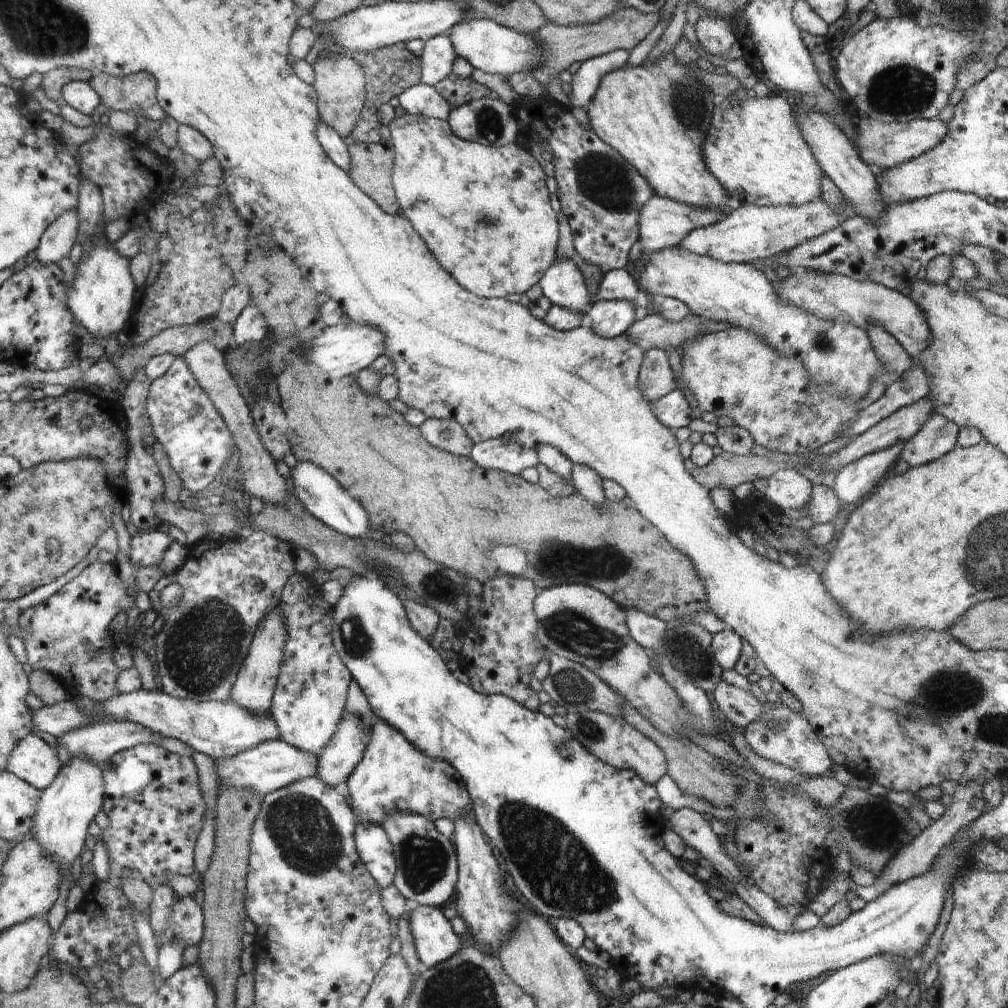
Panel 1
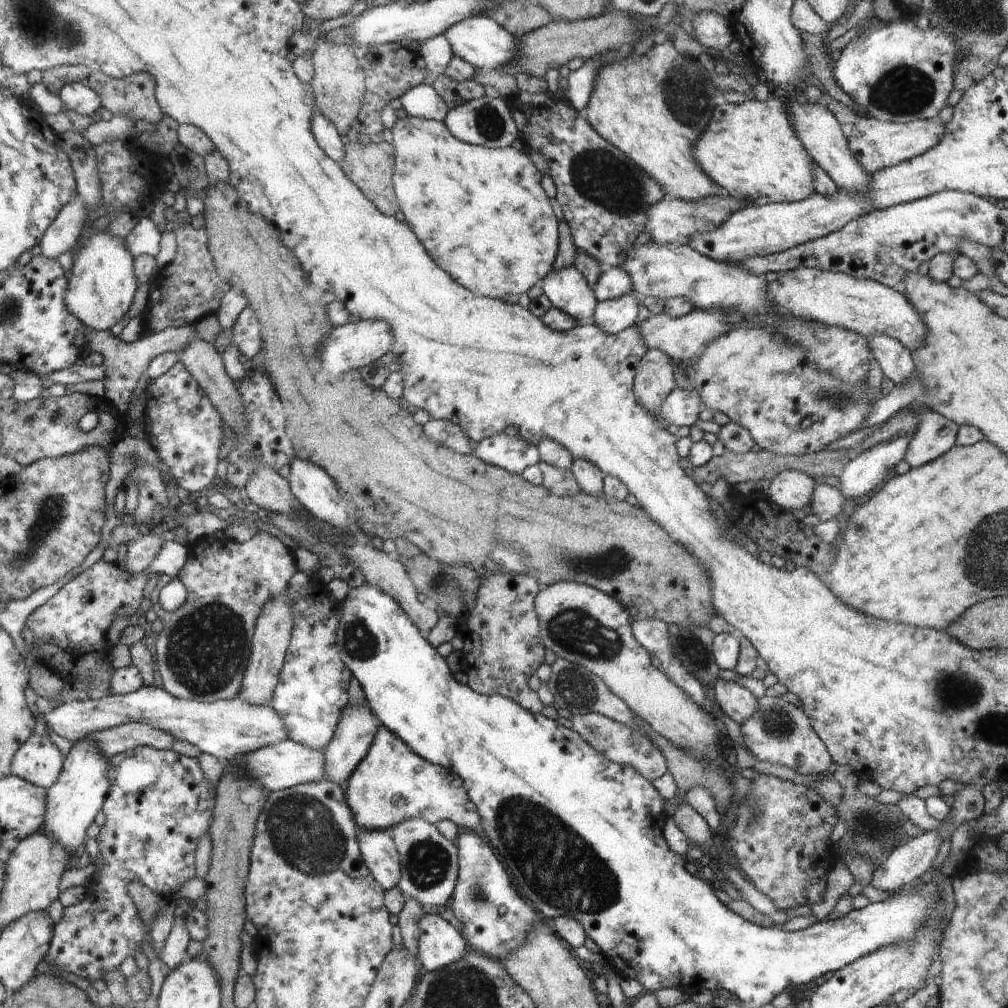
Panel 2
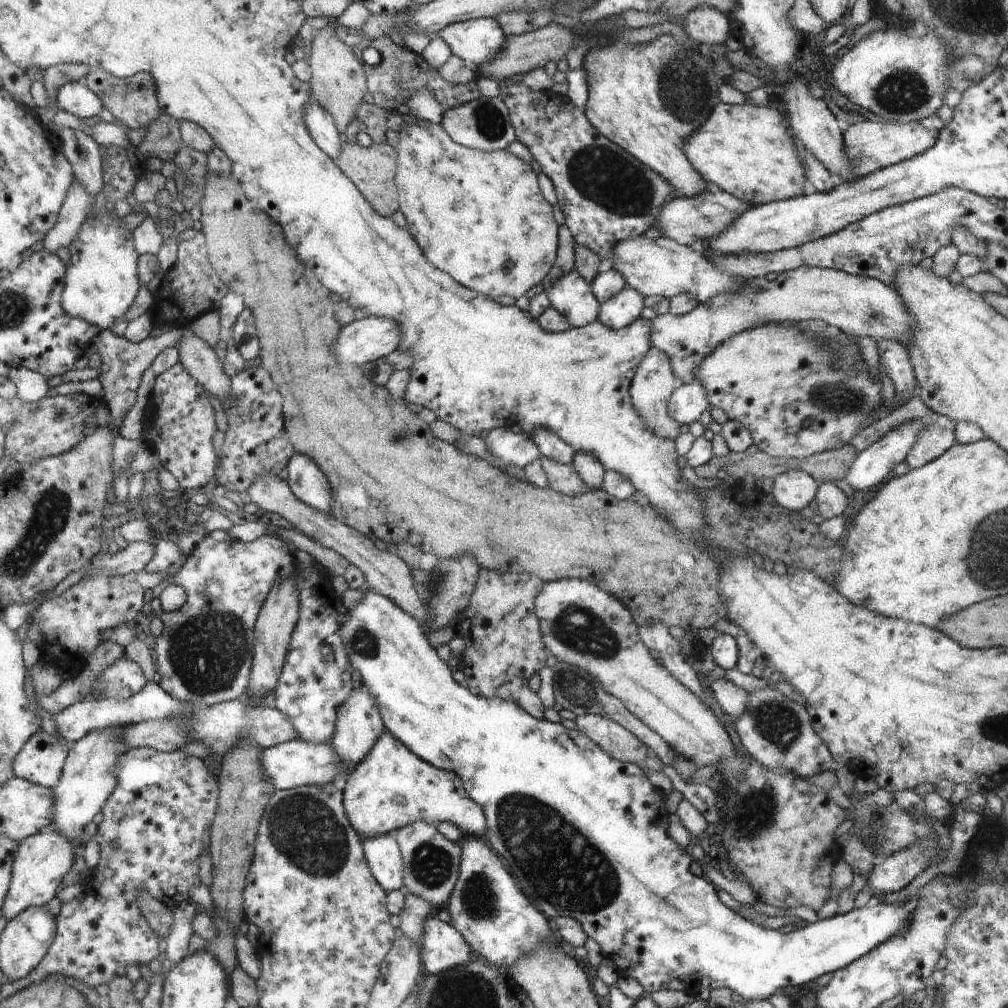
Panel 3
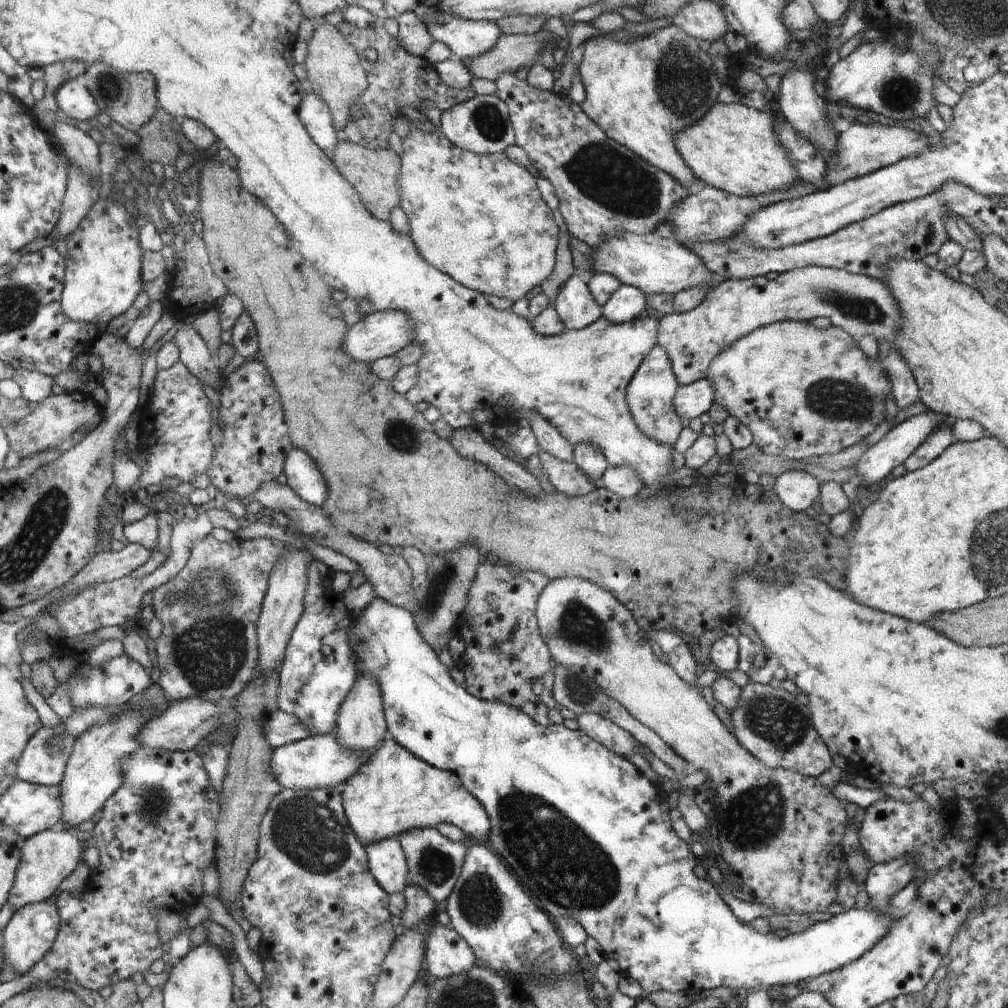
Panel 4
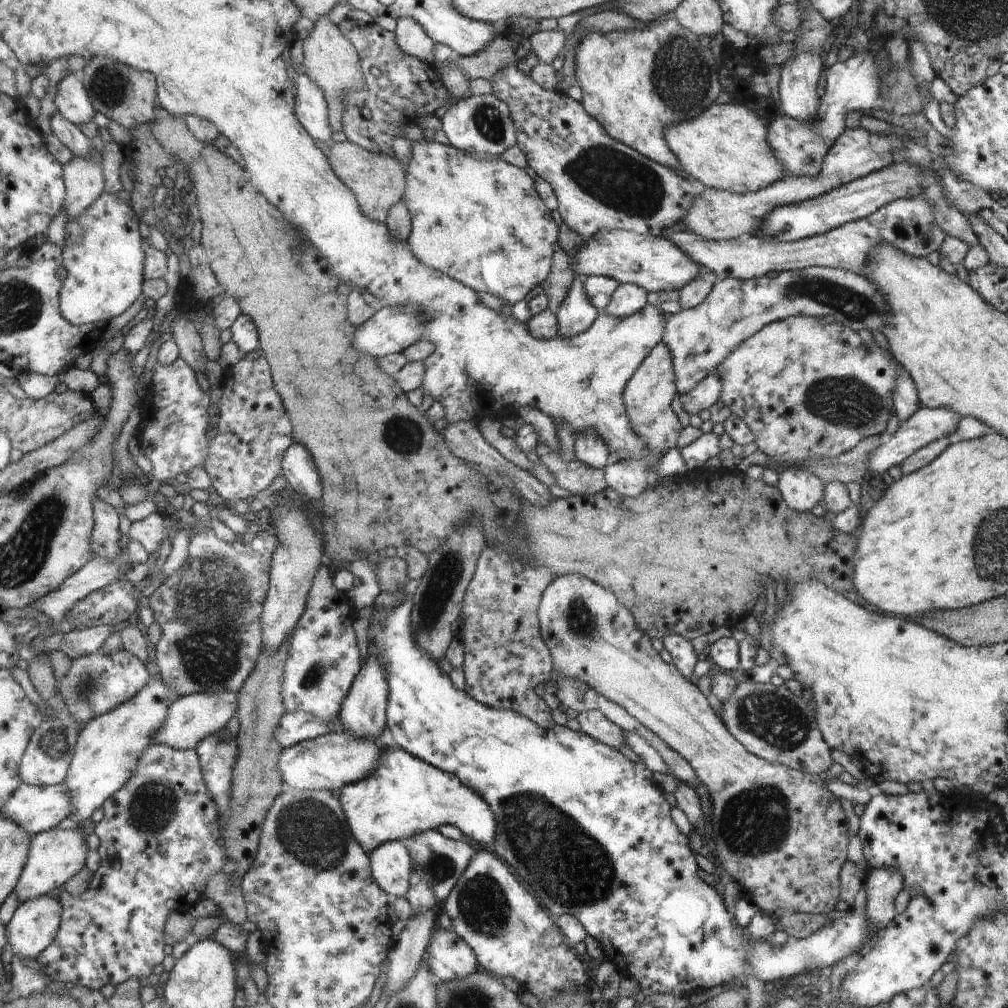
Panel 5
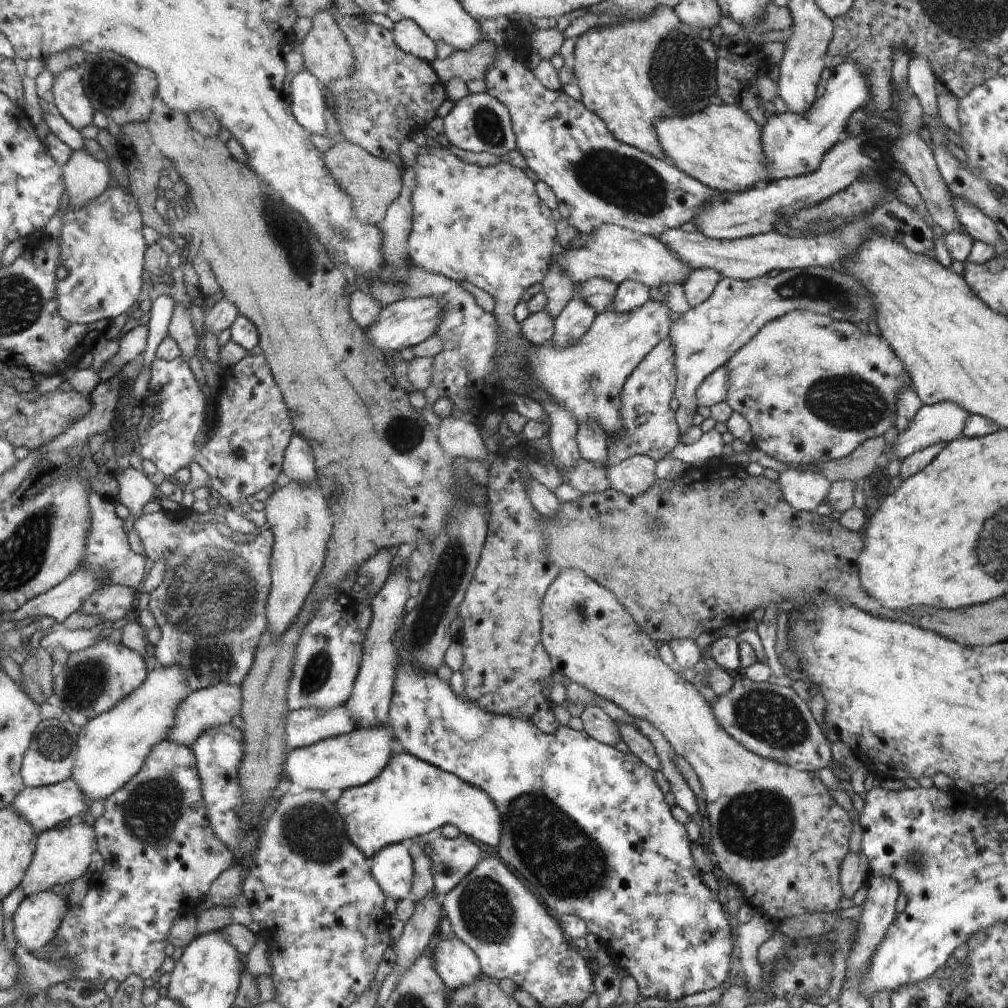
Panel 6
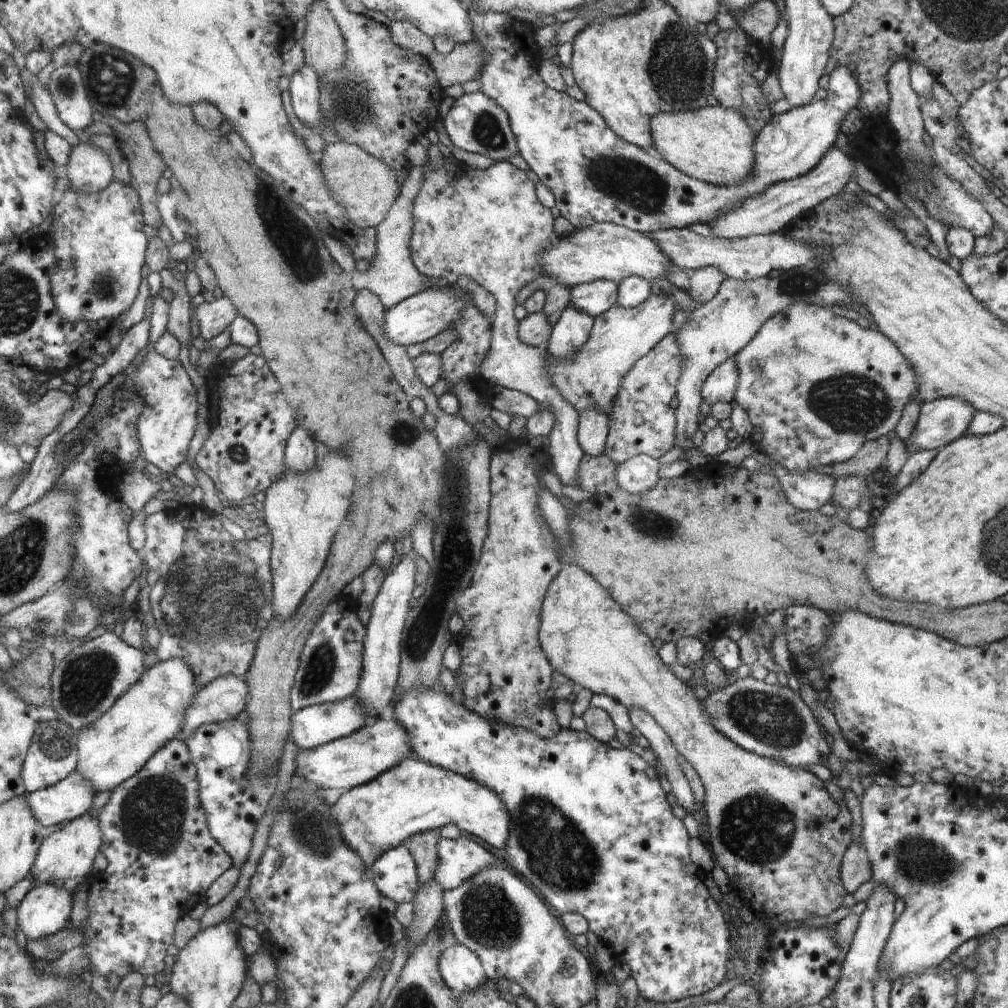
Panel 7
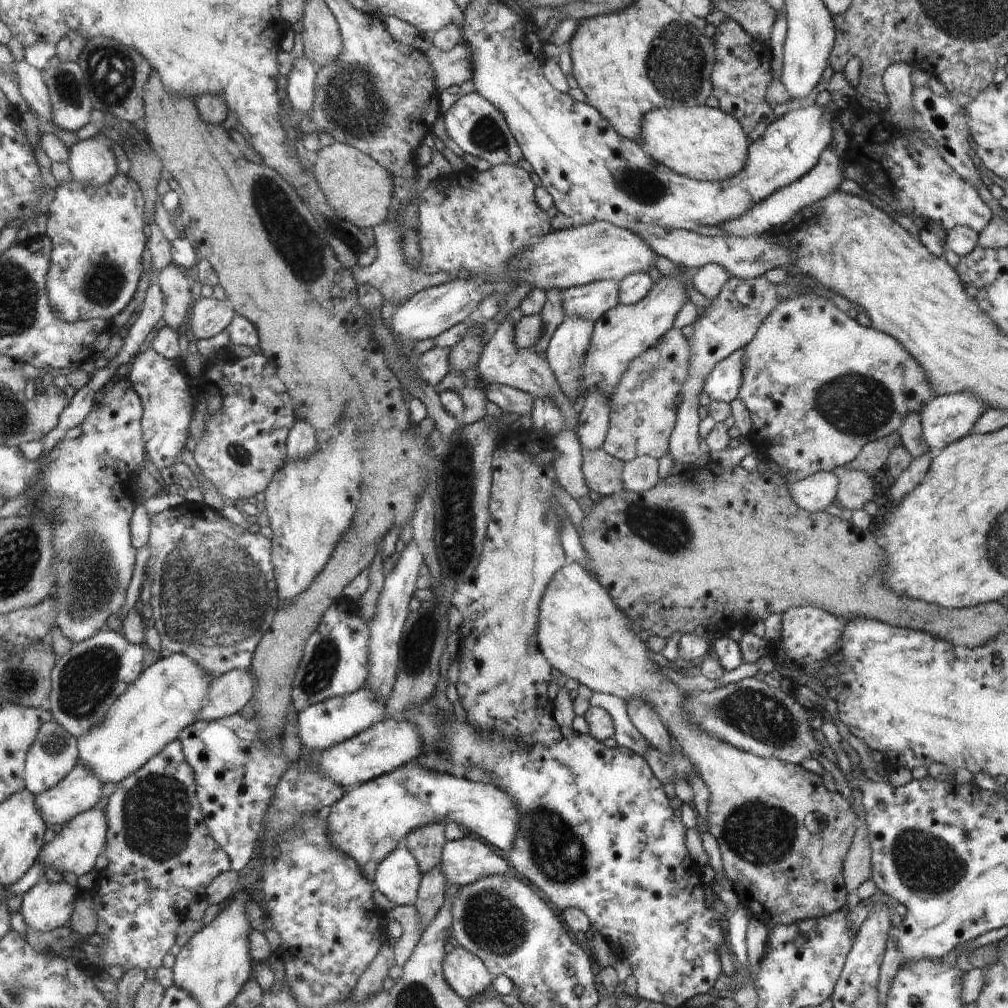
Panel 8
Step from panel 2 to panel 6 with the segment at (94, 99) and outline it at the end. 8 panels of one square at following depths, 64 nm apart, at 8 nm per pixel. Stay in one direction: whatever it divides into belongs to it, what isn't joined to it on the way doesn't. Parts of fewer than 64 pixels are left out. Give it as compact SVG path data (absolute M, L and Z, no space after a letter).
M70 68L55 76L52 97L62 115L78 130L94 125L96 108L88 97L82 71Z

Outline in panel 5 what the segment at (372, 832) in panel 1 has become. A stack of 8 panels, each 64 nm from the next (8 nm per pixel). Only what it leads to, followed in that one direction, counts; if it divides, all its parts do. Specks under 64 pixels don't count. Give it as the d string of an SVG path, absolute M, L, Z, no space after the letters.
M401 841L384 842L370 853L371 874L387 894L392 897L406 897L411 889L411 875L414 863L411 854Z

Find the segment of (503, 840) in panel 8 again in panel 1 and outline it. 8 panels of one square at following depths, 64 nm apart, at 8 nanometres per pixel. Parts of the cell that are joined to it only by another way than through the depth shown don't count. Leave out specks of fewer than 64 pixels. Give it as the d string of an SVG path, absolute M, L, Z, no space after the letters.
M376 719L364 757L346 783L351 806L360 814L362 823L382 826L398 812L421 815L432 823L444 818L454 822L468 814L468 810L473 811L470 792L450 763L429 758L402 732Z

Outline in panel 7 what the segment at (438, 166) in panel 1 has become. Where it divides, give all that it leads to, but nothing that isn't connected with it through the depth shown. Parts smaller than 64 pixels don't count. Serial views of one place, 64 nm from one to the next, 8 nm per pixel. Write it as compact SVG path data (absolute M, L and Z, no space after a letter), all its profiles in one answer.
M445 158L445 164L438 169L437 171L430 171L426 175L424 184L421 184L422 188L418 192L417 197L414 199L413 203L413 230L411 233L409 250L410 258L412 264L416 267L418 272L421 272L426 277L440 277L441 279L446 279L450 286L456 285L456 280L460 276L468 276L472 278L474 282L477 282L484 288L488 290L490 294L494 295L496 299L496 312L492 317L492 322L494 324L492 338L491 338L491 348L484 366L480 370L480 375L484 380L492 382L492 384L502 385L508 389L514 389L515 391L520 391L530 395L534 400L539 404L540 407L551 410L552 414L555 416L555 425L549 434L550 438L550 447L549 447L549 456L550 456L550 466L551 470L558 476L561 481L562 486L574 486L577 484L578 471L580 468L580 463L582 462L582 457L585 455L585 452L582 450L580 443L577 439L577 428L579 425L579 412L574 410L570 406L569 402L562 396L562 393L553 385L551 374L549 373L549 362L547 361L547 350L545 346L540 347L531 347L528 344L522 342L519 338L519 321L514 317L514 308L517 305L515 298L519 290L528 282L532 280L539 280L540 276L543 274L542 263L539 262L539 254L543 253L544 249L550 248L550 234L552 234L552 228L555 228L554 225L554 216L550 214L550 209L542 206L536 192L534 192L534 183L530 182L528 176L524 174L524 169L514 166L510 161L500 161L495 162L491 167L481 170L476 168L471 168L461 164L460 166L454 163L454 160Z

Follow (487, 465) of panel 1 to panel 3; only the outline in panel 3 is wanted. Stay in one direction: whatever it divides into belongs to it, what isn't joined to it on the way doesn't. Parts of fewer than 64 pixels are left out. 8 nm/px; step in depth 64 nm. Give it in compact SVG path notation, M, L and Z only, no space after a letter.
M506 427L496 428L484 437L487 451L507 467L524 469L541 458L541 453L532 436L518 432L514 434Z

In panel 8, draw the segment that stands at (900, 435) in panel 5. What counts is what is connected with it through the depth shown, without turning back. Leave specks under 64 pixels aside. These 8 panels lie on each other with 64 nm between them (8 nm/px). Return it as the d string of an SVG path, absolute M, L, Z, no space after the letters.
M960 391L958 394L932 397L920 414L923 426L923 442L933 453L947 449L949 445L960 441L960 438L967 437L974 429L976 422L987 410L988 404L970 392Z

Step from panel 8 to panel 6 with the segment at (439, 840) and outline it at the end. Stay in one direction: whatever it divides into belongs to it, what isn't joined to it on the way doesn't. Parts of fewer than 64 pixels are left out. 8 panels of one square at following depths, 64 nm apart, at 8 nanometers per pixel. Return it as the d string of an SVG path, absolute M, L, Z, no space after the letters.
M423 837L413 840L410 852L414 857L414 887L411 890L410 900L415 904L418 900L422 900L428 894L435 894L433 886L432 872L430 872L430 858L424 850L425 839Z

